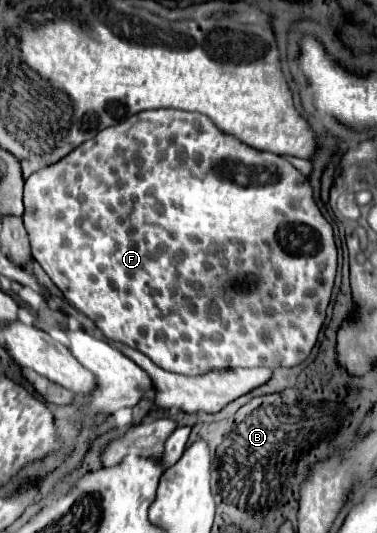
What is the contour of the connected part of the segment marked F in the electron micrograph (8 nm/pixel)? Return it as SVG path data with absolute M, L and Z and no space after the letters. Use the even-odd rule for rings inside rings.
M151 109L99 131L97 137L85 141L81 147L77 147L77 151L61 159L61 163L43 167L41 171L33 173L25 181L23 201L23 221L29 231L33 257L61 289L65 299L85 317L89 317L109 341L119 341L131 349L137 349L165 371L179 375L205 375L211 371L235 367L295 367L309 357L331 301L337 273L337 247L333 229L313 199L313 187L309 179L299 173L285 157L247 147L237 137L217 129L207 115L179 109Z

